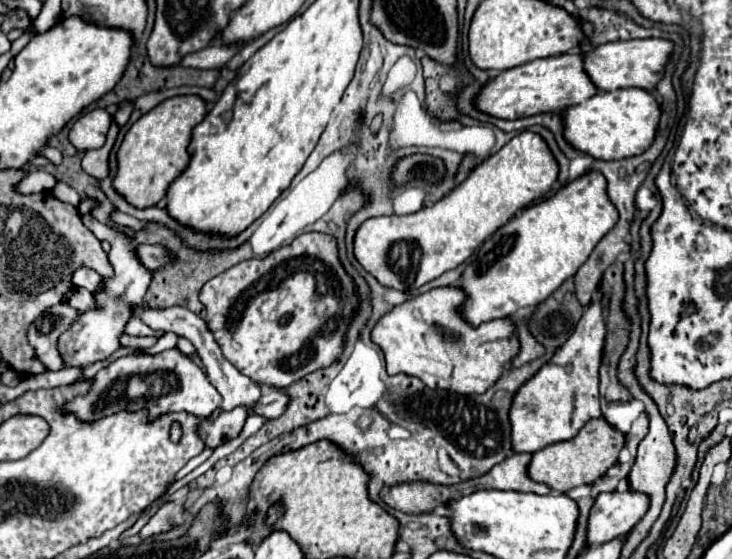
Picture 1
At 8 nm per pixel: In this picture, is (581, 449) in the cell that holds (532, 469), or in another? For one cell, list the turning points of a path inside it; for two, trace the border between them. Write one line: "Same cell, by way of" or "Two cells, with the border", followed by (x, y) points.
Same cell, by way of (559, 461)

